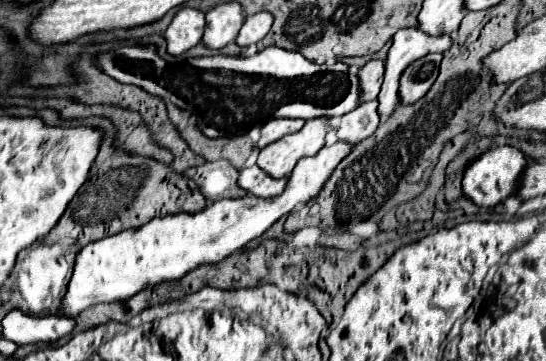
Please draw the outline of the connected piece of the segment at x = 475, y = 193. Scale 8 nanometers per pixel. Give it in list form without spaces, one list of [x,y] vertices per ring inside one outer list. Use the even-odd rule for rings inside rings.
[[[493,147],[487,153],[483,153],[477,161],[473,161],[467,169],[465,169],[465,177],[463,177],[463,193],[477,205],[477,207],[487,207],[493,209],[495,205],[503,203],[507,197],[513,197],[519,189],[519,179],[521,173],[527,165],[525,155],[515,149],[515,147]]]

